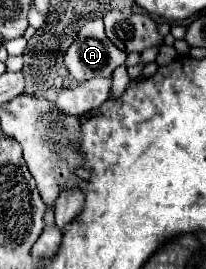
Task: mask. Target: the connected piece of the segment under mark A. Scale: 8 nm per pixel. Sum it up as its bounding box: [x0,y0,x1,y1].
[65,21,127,81]

